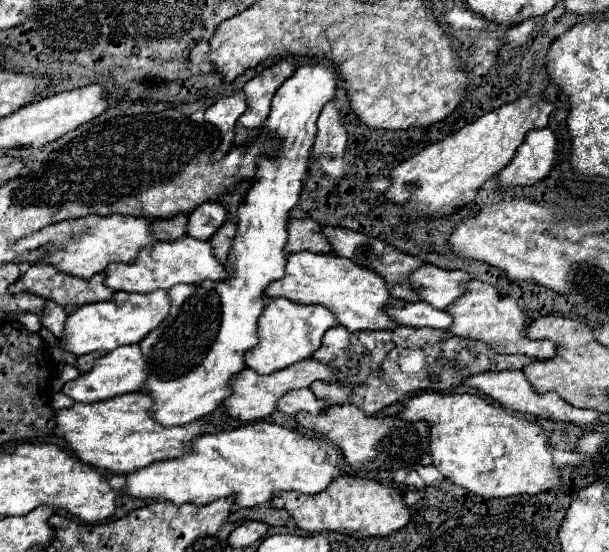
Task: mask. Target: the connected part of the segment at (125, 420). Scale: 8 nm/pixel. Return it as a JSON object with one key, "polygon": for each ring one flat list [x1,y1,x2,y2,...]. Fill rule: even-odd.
{"polygon":[[143,392,123,394,103,402,77,402,73,404,73,408,57,412,57,426,63,430,65,440,79,456,79,460,113,474,129,474,153,462,179,458,191,452,191,442,207,432,207,424,209,418,201,418,187,426,165,428,157,420,153,420,151,396]]}

